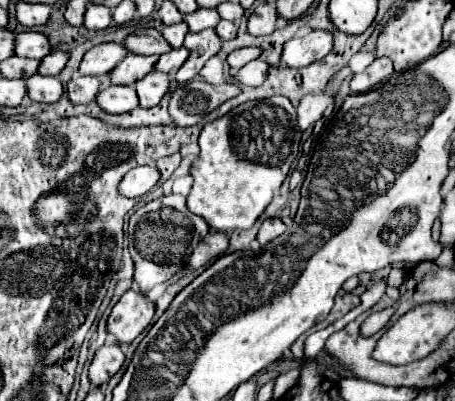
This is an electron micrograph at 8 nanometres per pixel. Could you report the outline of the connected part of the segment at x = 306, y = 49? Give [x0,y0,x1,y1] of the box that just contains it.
[281,30,333,68]

